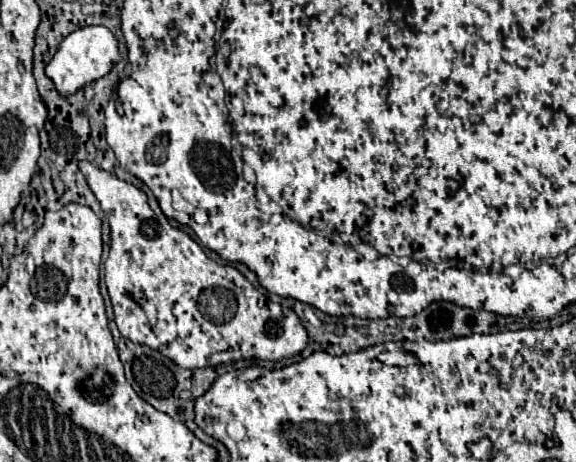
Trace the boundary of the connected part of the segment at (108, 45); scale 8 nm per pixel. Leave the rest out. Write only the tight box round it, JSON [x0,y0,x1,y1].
[45,25,121,95]

